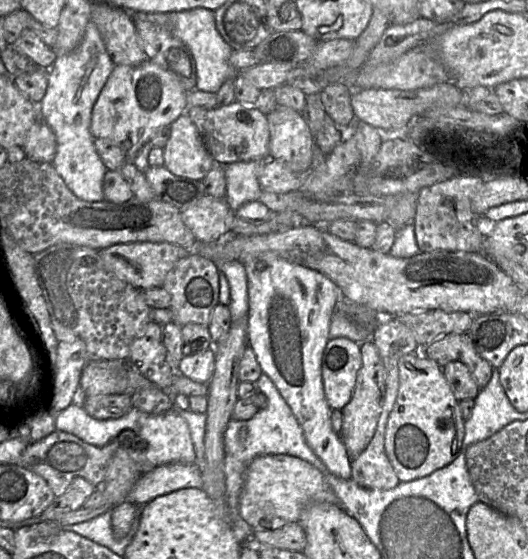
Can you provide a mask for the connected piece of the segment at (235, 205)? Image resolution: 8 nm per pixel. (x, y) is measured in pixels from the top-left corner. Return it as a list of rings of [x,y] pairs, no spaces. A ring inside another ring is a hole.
[[[265,160],[224,165],[226,180],[224,199],[234,212],[247,202],[259,201],[263,191],[259,184],[259,171],[263,161]]]

